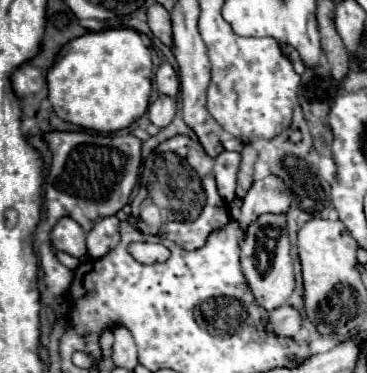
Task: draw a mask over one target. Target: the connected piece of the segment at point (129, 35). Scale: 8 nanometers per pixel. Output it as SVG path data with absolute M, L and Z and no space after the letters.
M132 28L86 32L64 44L48 70L48 100L54 112L76 126L116 132L130 126L148 108L154 66L150 50Z

